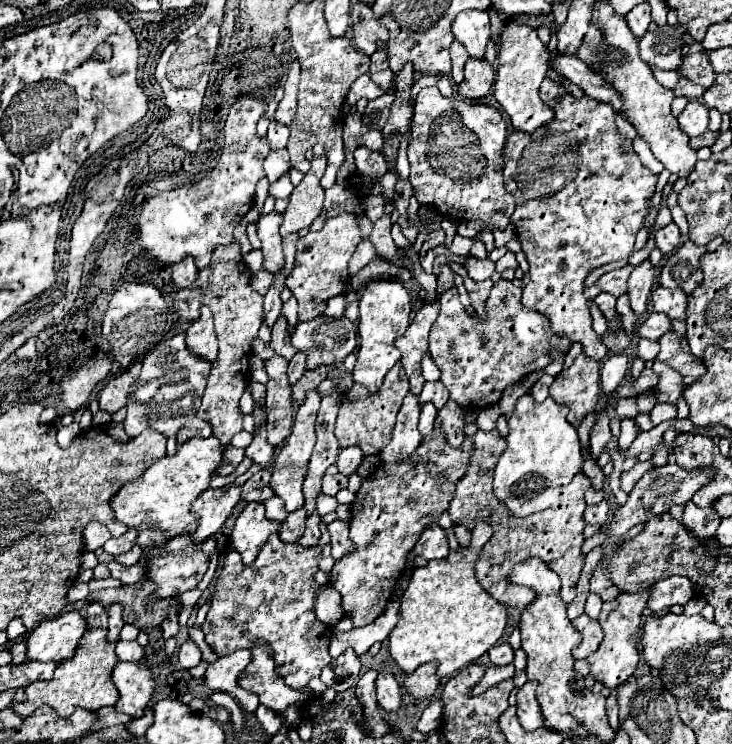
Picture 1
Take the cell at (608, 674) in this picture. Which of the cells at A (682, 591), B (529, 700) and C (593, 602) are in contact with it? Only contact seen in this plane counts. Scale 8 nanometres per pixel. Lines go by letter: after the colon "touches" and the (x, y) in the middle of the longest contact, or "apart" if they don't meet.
A: touches (647, 598)
B: apart
C: touches (599, 610)

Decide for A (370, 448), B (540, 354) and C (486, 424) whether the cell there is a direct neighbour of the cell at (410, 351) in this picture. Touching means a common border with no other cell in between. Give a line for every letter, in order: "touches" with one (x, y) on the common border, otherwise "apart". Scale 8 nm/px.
A: touches (405, 375)
B: touches (432, 325)
C: apart

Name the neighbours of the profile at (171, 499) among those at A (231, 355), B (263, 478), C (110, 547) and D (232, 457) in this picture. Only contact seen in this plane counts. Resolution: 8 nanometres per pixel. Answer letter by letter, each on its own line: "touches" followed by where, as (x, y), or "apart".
A: touches (218, 440)
B: apart
C: touches (137, 533)
D: touches (221, 459)

